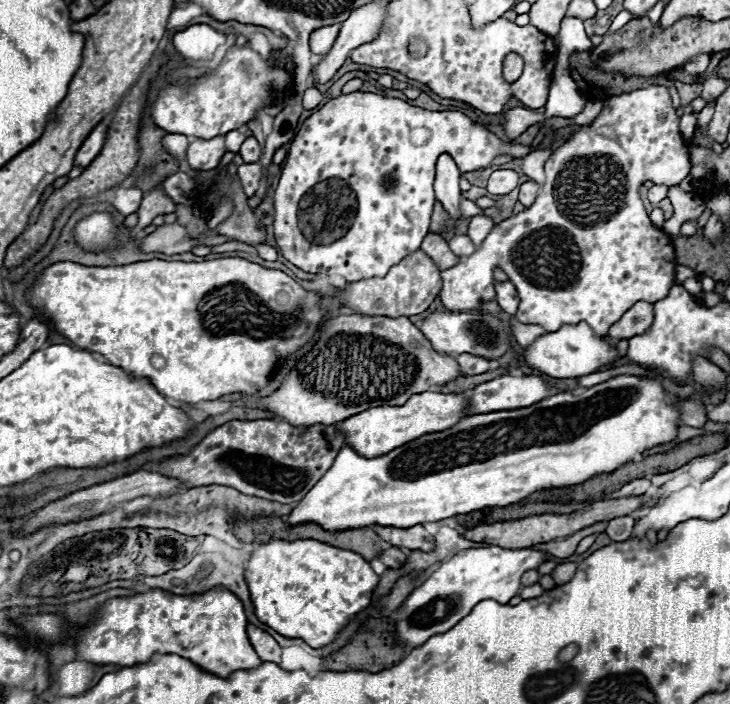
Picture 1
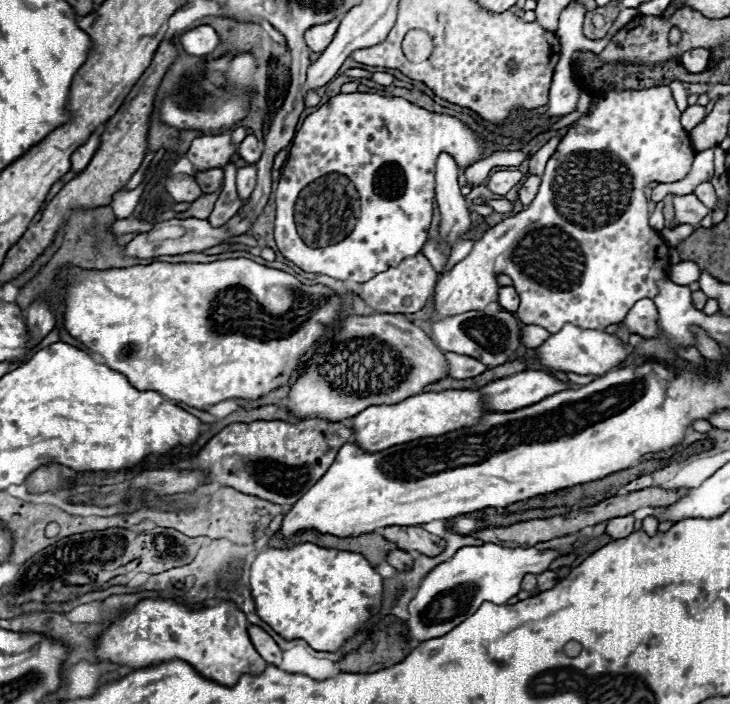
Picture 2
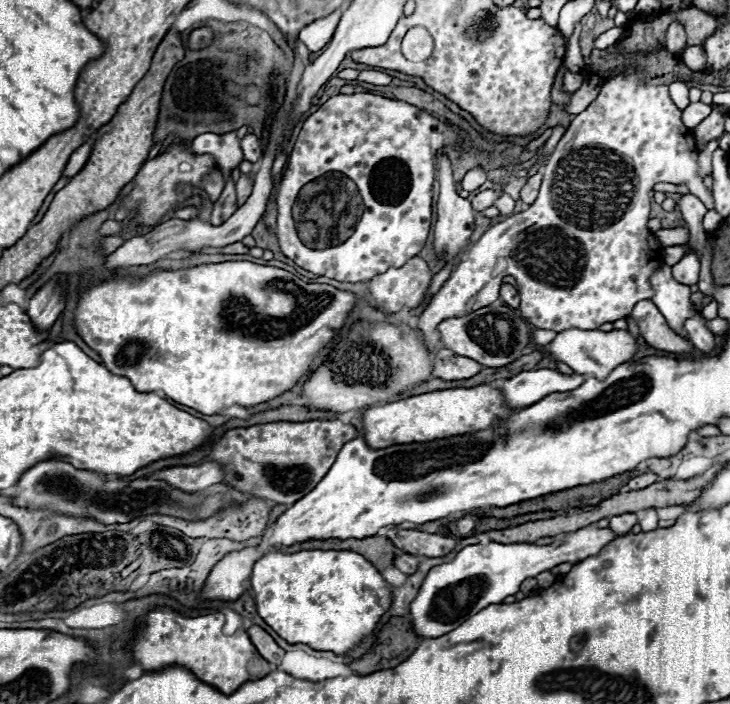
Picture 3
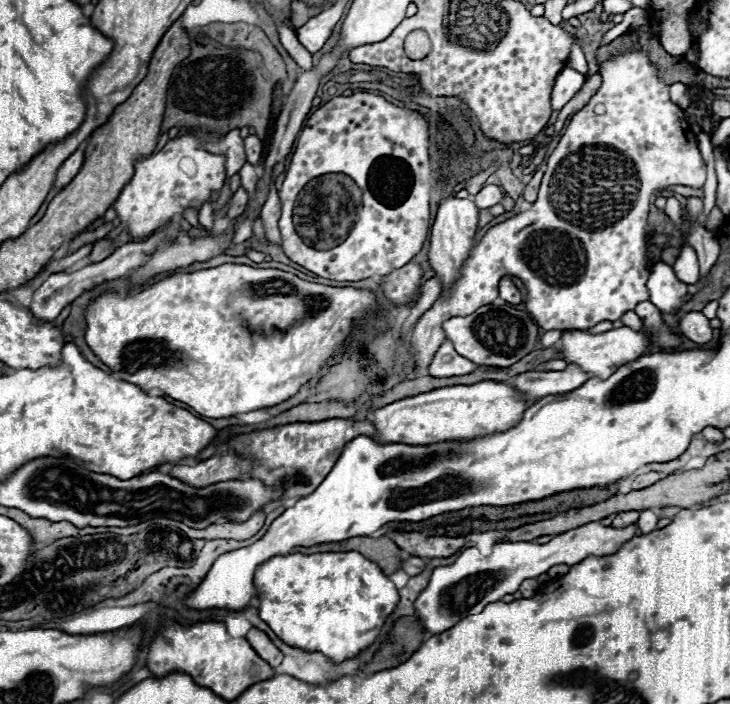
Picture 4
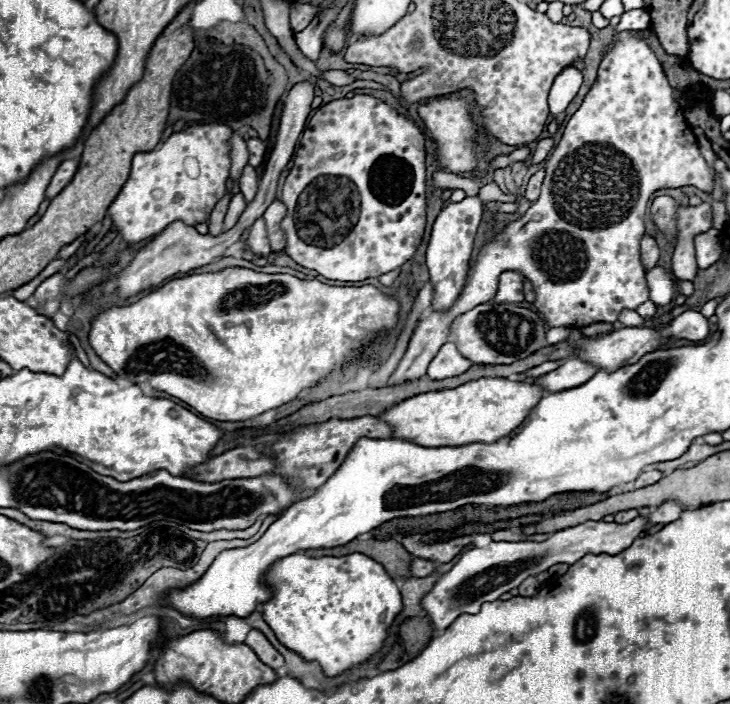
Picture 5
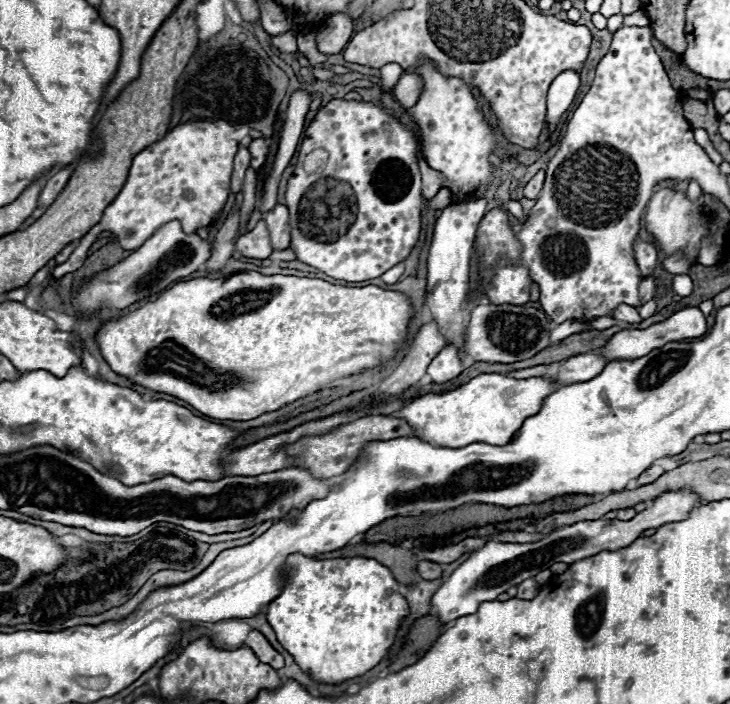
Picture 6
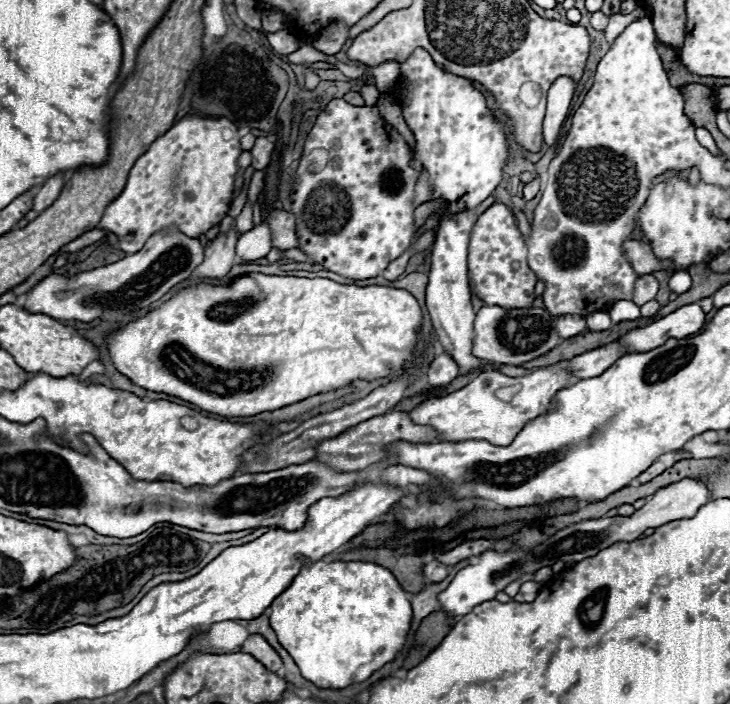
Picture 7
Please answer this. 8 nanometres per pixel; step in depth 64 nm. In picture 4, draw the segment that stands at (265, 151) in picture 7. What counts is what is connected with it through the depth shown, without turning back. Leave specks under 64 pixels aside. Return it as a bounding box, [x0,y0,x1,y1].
[244,136,264,164]

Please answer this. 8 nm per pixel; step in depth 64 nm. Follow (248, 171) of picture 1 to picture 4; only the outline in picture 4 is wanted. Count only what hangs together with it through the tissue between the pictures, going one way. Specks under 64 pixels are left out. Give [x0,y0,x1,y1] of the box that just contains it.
[228,186,250,220]

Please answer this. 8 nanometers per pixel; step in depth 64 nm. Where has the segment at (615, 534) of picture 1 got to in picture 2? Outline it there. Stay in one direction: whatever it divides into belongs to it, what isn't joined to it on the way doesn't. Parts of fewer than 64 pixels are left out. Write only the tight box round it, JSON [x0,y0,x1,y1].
[606,516,634,540]

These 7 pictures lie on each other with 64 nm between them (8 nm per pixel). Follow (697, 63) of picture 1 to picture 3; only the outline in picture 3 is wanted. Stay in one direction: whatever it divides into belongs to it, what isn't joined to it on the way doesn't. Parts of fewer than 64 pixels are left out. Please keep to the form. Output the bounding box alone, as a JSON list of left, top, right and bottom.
[682,46,706,72]

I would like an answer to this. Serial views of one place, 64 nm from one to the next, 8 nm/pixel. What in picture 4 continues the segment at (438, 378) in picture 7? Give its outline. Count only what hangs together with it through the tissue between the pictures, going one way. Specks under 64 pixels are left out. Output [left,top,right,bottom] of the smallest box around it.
[428,342,478,378]

